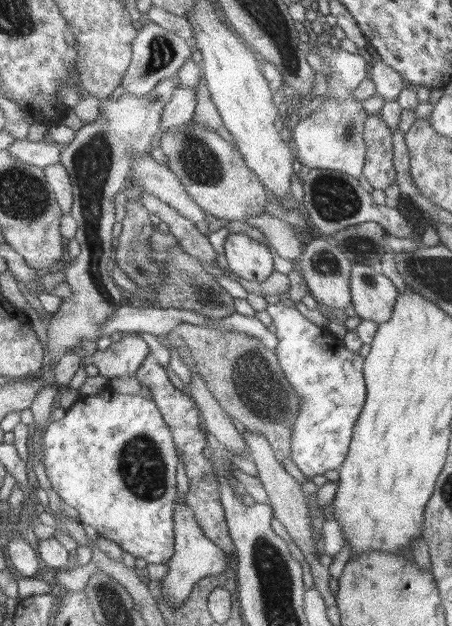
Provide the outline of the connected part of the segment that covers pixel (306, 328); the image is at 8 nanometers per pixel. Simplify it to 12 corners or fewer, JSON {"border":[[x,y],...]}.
{"border":[[268,304],[300,399],[291,459],[338,470],[366,400],[364,358]]}

